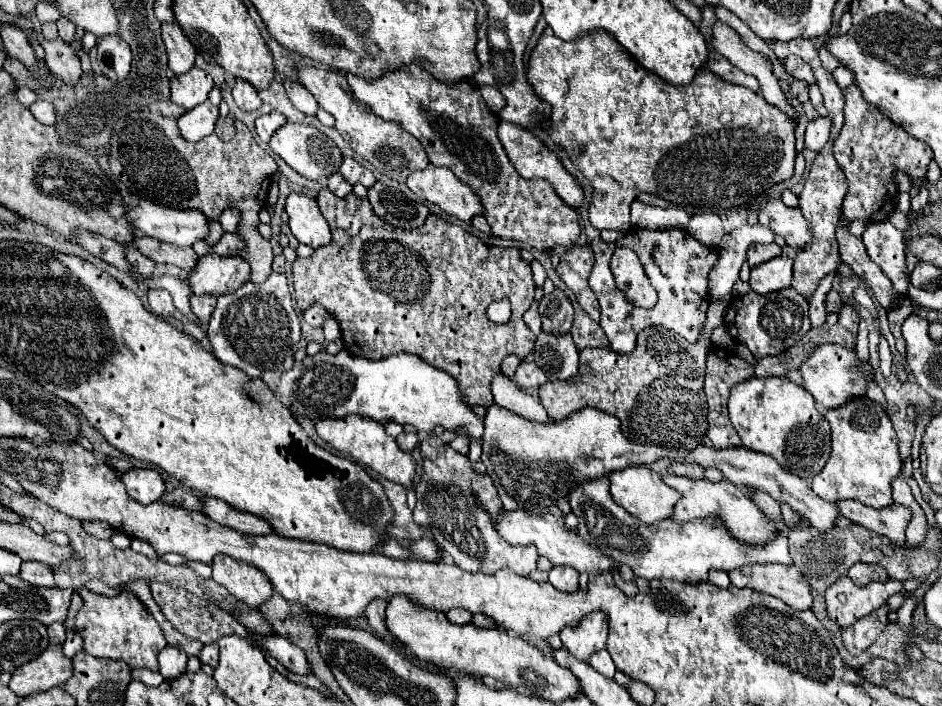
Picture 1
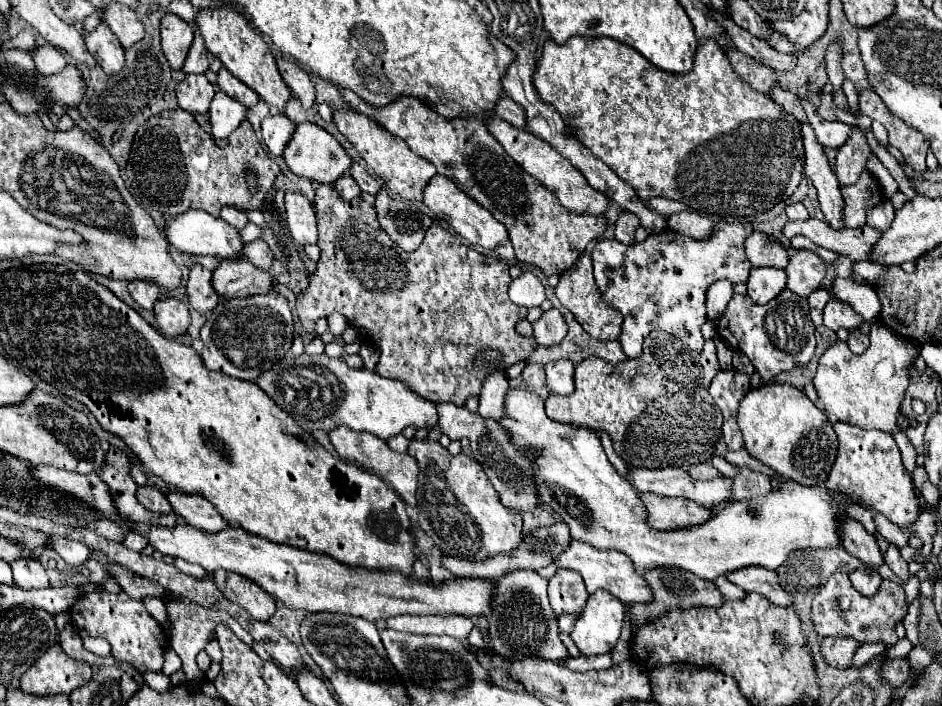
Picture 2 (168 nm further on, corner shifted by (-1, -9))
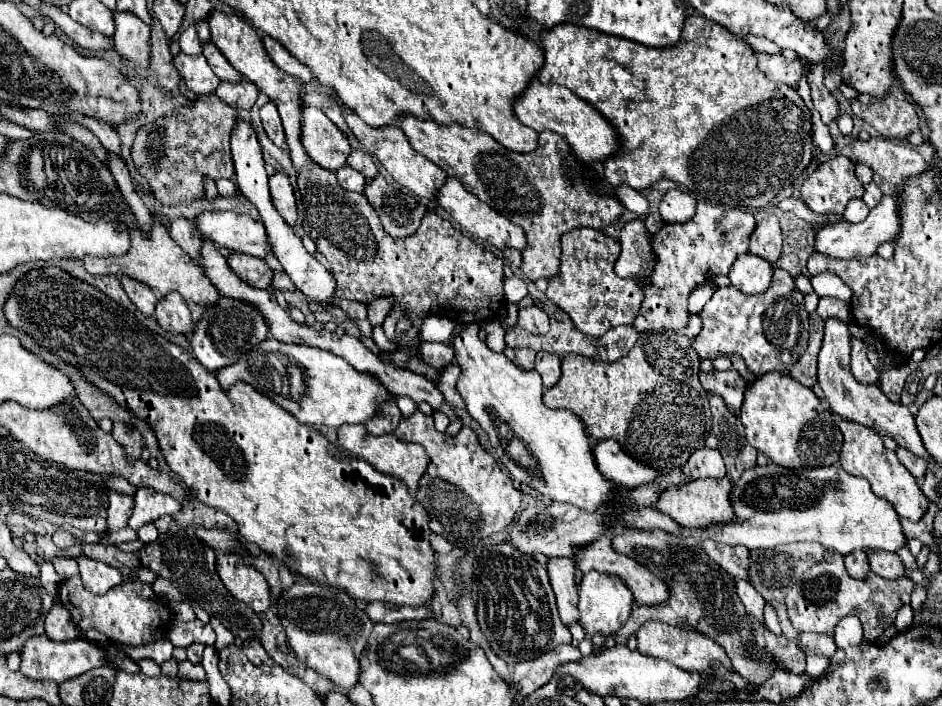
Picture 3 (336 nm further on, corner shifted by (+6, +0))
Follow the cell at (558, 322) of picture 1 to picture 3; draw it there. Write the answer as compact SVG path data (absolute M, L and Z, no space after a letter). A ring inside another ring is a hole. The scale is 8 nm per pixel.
M532 305L532 307L518 311L516 327L526 329L534 335L546 335L550 327L550 319L548 319L548 313L540 305Z

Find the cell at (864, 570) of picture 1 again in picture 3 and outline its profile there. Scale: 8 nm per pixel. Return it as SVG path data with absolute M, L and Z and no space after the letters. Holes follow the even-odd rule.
M852 551L852 553L844 555L844 563L846 563L846 571L852 579L864 579L866 573L870 571L864 551Z

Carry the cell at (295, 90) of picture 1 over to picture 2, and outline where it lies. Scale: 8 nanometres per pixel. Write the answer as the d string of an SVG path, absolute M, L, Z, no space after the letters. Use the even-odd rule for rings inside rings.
M277 56L277 66L291 92L301 100L303 108L311 108L315 104L315 88L311 82L311 74L287 56Z

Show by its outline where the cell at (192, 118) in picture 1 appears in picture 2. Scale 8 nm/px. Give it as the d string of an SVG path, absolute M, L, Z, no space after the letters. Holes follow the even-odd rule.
M219 90L211 102L211 130L215 138L227 138L247 116L247 106L239 104L223 90Z

